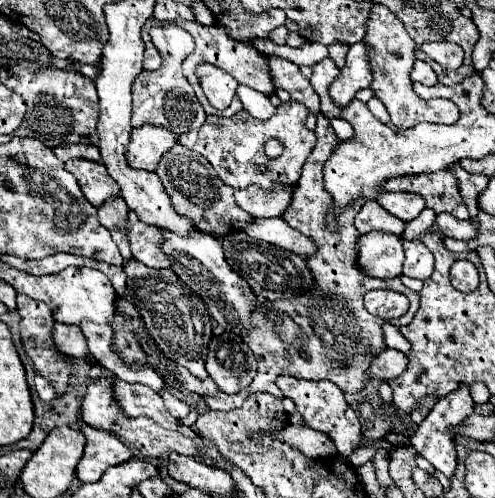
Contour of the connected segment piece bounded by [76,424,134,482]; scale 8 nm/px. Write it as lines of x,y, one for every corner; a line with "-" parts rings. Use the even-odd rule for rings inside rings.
80,424
80,432
86,436
84,454
76,466
76,476
80,482
100,480
106,468
118,466
134,456
132,450
118,440
118,436
94,430
86,424

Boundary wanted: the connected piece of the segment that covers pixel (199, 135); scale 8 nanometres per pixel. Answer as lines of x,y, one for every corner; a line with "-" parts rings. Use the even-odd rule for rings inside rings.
296,100
280,104
278,112
270,120
256,120
246,110
240,110
232,118
206,116
202,128
186,132
186,136
180,136
178,142
194,152
200,152
214,166
220,180
232,188
248,188
254,184
264,190
268,190
274,184
296,186
296,182
300,180
302,164
306,162
316,144
314,132
310,132
304,126
306,116
308,108
-
270,138
284,142
284,152
274,160
266,160
264,152
264,144

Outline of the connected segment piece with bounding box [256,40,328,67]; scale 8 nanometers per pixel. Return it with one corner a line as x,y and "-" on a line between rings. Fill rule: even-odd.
258,40
258,42
256,42
256,48
258,48
260,52
264,52
264,54
266,54
268,48
270,48
272,54
282,56
282,58
294,62
296,66
312,67
328,56
328,48
326,48
324,44
320,44
320,42
304,42
304,44
298,46
298,48
290,48
290,46
276,46
276,44
270,44
270,46
268,46
266,40

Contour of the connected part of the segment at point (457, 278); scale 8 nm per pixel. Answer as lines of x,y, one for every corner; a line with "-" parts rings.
458,260
452,264
452,270
450,270
450,280
452,284
462,290
462,292
470,292
478,286
478,272
474,268
472,262
468,260

